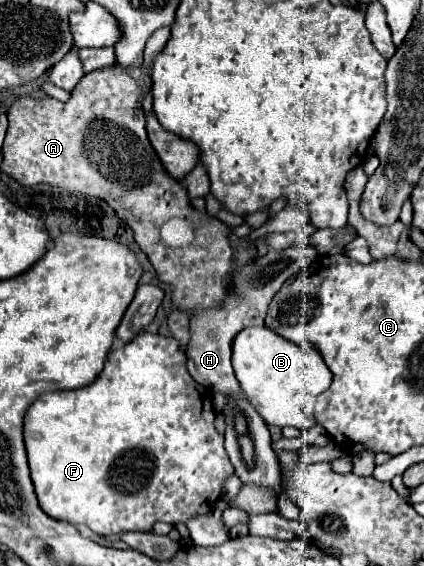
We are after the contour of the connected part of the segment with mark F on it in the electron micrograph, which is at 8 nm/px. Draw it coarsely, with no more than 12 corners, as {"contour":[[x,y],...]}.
{"contour":[[171,336],[27,410],[41,508],[187,522],[235,468]]}

